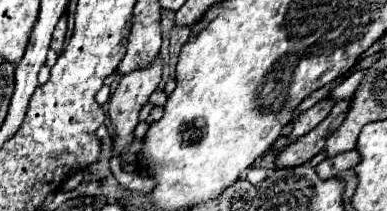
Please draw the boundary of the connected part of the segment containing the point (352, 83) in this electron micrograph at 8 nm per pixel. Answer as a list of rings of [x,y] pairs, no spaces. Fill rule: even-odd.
[[[367,69],[357,70],[349,77],[347,77],[341,84],[336,86],[328,95],[329,98],[334,99],[334,102],[351,97],[361,83],[362,77],[365,75]]]

